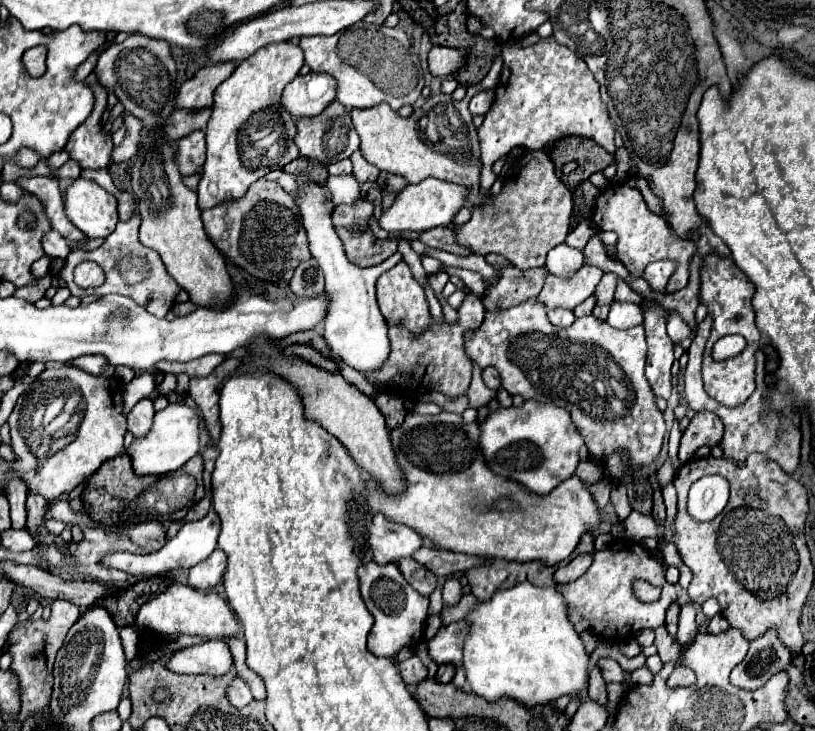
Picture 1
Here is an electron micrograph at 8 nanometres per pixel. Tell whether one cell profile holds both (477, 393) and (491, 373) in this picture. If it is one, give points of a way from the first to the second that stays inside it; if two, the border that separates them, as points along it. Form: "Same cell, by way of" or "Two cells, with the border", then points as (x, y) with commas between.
Two cells, with the border (481, 369), (481, 377), (482, 380), (484, 380), (484, 384), (486, 384), (486, 386), (488, 388), (491, 388), (492, 390), (497, 390)

